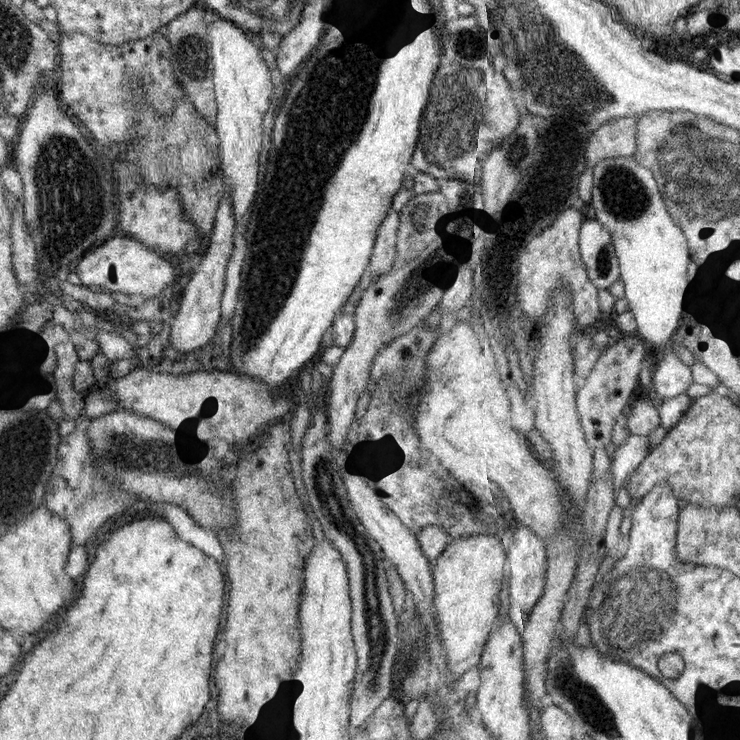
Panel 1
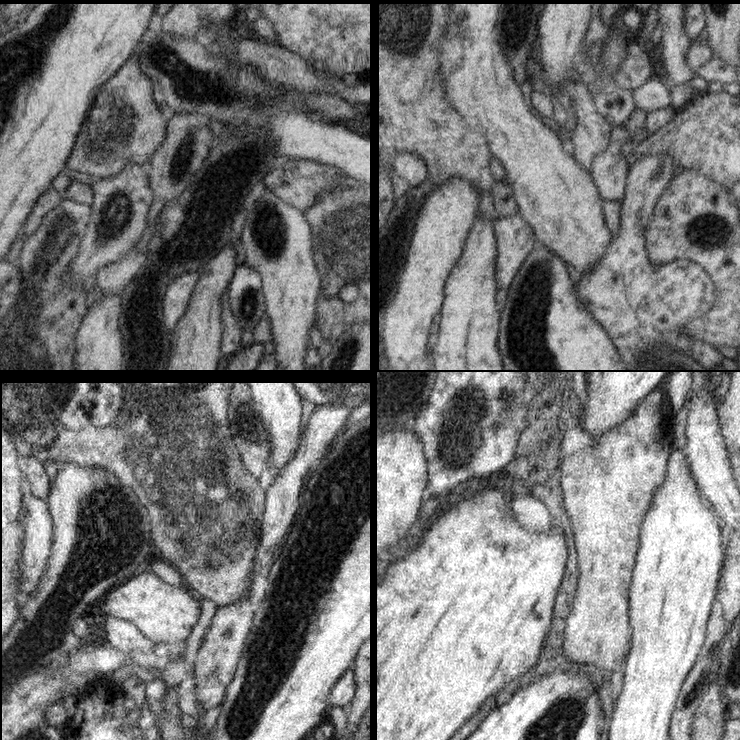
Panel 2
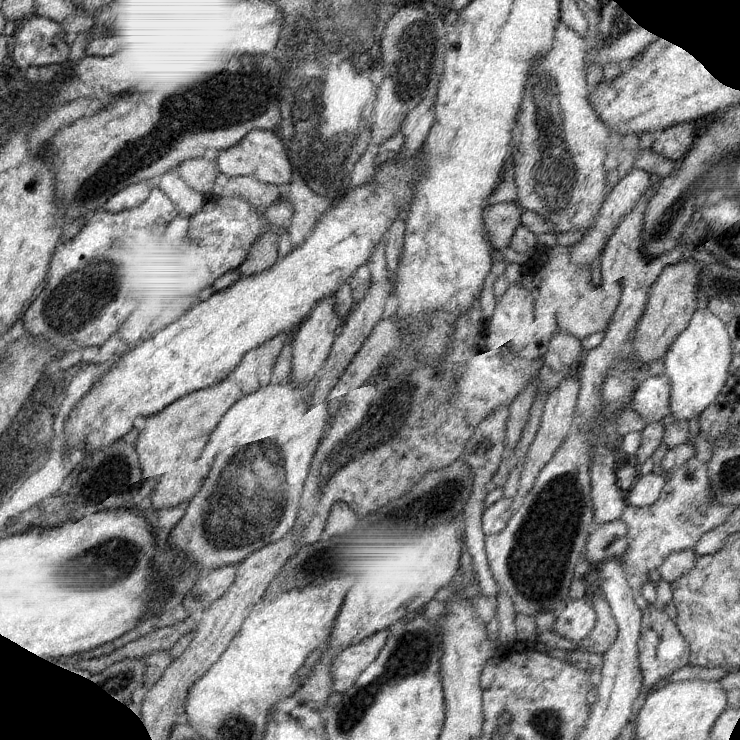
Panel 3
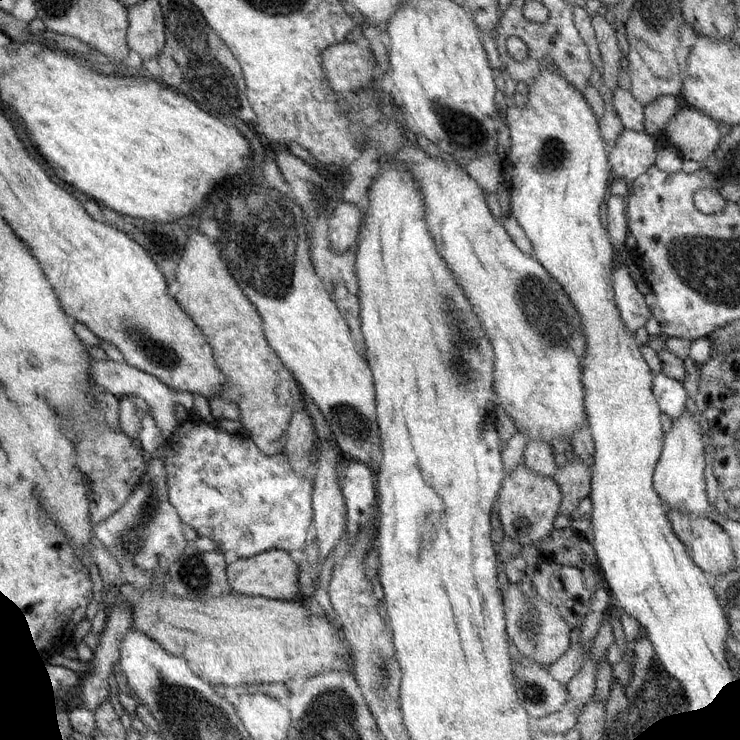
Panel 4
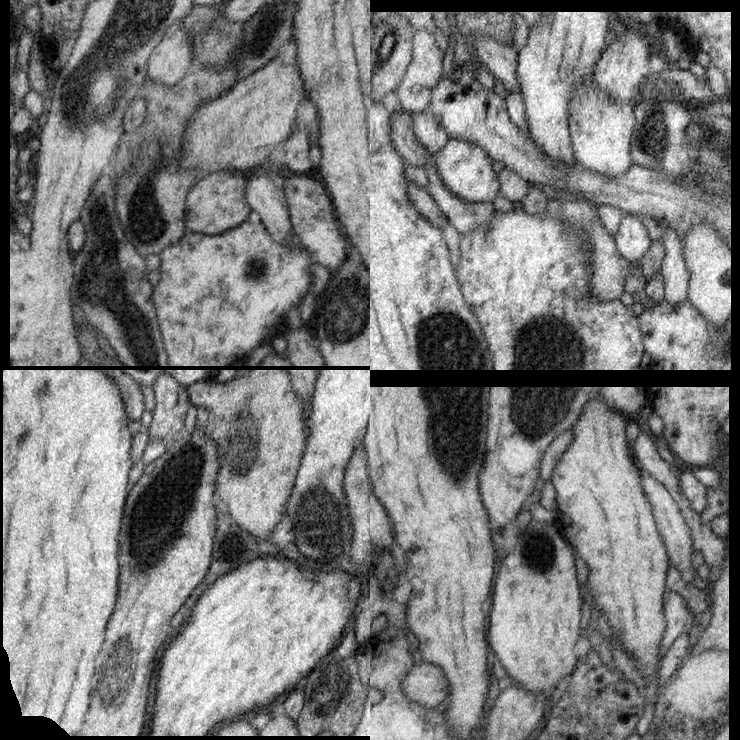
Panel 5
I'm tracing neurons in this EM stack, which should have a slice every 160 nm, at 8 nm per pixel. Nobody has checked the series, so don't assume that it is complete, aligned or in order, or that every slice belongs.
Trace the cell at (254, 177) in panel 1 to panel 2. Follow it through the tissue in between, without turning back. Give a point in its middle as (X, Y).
(278, 400)

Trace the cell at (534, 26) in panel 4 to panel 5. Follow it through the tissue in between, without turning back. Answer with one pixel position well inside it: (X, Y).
(679, 619)

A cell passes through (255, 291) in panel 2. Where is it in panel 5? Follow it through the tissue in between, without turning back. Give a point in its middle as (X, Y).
(632, 241)

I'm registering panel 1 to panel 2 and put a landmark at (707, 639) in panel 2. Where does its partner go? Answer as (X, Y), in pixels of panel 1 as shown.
(368, 652)

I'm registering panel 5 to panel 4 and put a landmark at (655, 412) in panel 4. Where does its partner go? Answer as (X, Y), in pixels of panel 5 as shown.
(612, 241)

